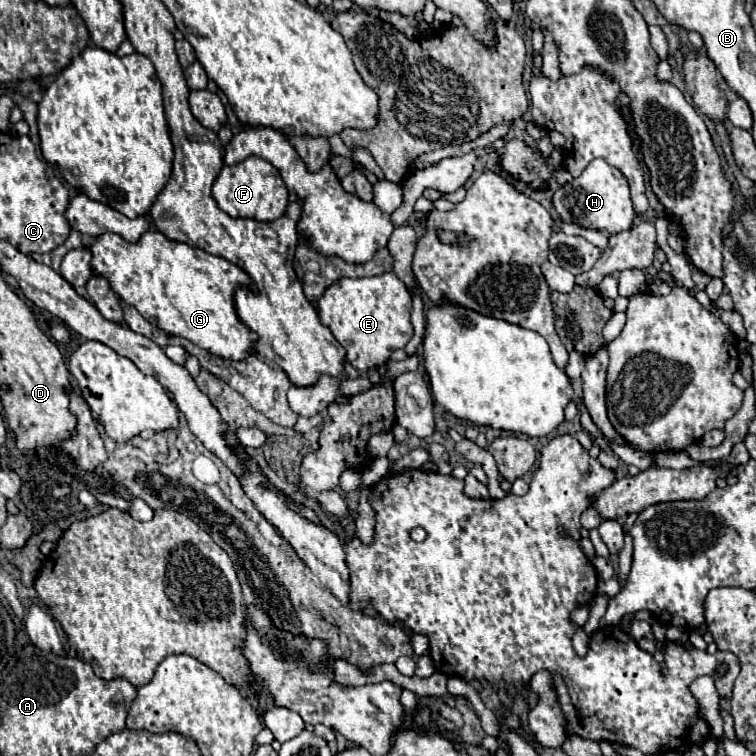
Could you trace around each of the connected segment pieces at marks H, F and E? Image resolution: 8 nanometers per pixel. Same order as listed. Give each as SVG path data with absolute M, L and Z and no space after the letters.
M595 158L579 178L557 188L553 192L553 206L561 214L563 222L575 222L585 228L607 230L609 234L617 234L629 230L635 220L635 208L631 200L631 190L627 178L621 170L609 166L603 158Z
M249 156L243 164L223 166L221 174L213 184L213 198L217 206L227 212L231 218L251 218L259 222L273 222L277 220L287 204L289 204L289 190L285 188L279 172L265 160L257 156Z
M385 272L385 274L373 276L373 278L341 278L327 288L327 292L321 296L317 306L319 306L321 324L331 330L331 334L337 338L337 342L345 348L347 362L353 368L357 368L359 372L367 372L371 368L387 364L393 350L405 348L413 336L413 326L409 320L411 294L409 294L407 286L393 272Z

